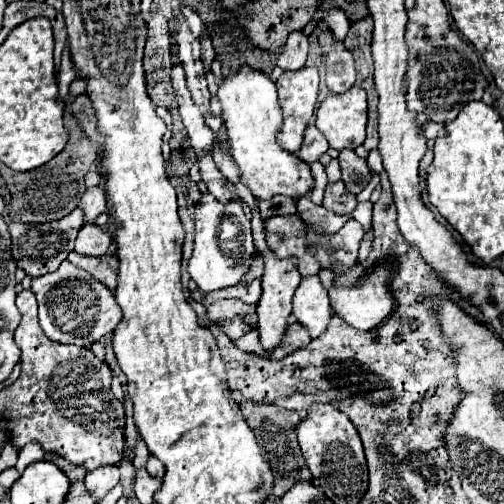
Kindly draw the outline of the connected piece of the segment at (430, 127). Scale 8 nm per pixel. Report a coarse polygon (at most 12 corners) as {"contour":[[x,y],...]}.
{"contour":[[427,122],[423,132],[429,140],[447,136],[443,124]]}

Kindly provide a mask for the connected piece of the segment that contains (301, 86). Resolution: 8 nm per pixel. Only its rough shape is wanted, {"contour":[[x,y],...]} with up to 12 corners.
{"contour":[[315,68],[283,72],[279,142],[297,152],[315,110]]}

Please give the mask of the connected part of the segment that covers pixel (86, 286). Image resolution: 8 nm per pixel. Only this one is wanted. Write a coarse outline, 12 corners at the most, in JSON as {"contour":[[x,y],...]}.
{"contour":[[61,262],[33,278],[39,324],[87,348],[123,318],[113,292]]}

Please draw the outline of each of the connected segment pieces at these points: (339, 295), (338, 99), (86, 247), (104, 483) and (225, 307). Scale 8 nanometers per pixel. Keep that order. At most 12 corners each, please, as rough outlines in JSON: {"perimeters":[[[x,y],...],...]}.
{"perimeters":[[[391,266],[353,286],[333,286],[331,306],[349,326],[371,330],[391,316]],[[367,92],[321,102],[315,126],[331,148],[365,142]],[[85,224],[75,252],[103,256],[113,242],[111,232]],[[117,466],[87,472],[89,490],[101,500],[119,482]],[[239,300],[207,306],[207,320],[231,340],[253,330]]]}

